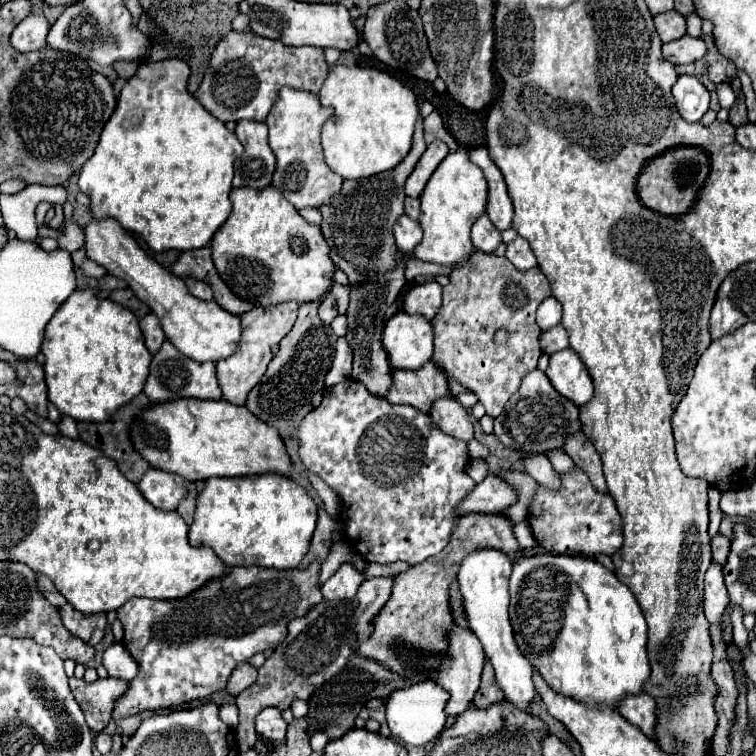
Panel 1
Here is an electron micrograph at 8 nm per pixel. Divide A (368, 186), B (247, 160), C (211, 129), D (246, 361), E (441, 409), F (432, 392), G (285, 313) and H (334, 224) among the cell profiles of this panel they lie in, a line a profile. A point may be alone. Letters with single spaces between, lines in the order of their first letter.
A H
B
C
D G
E
F

